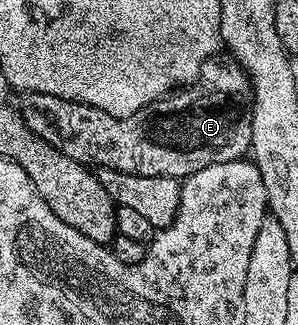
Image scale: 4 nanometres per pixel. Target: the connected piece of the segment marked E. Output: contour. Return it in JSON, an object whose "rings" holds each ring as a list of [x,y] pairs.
{"rings":[[[209,62],[205,78],[193,90],[134,114],[108,114],[82,102],[34,90],[22,93],[20,98],[19,109],[27,128],[63,156],[90,168],[184,180],[213,162],[244,159],[251,150],[251,87],[237,62]]]}

